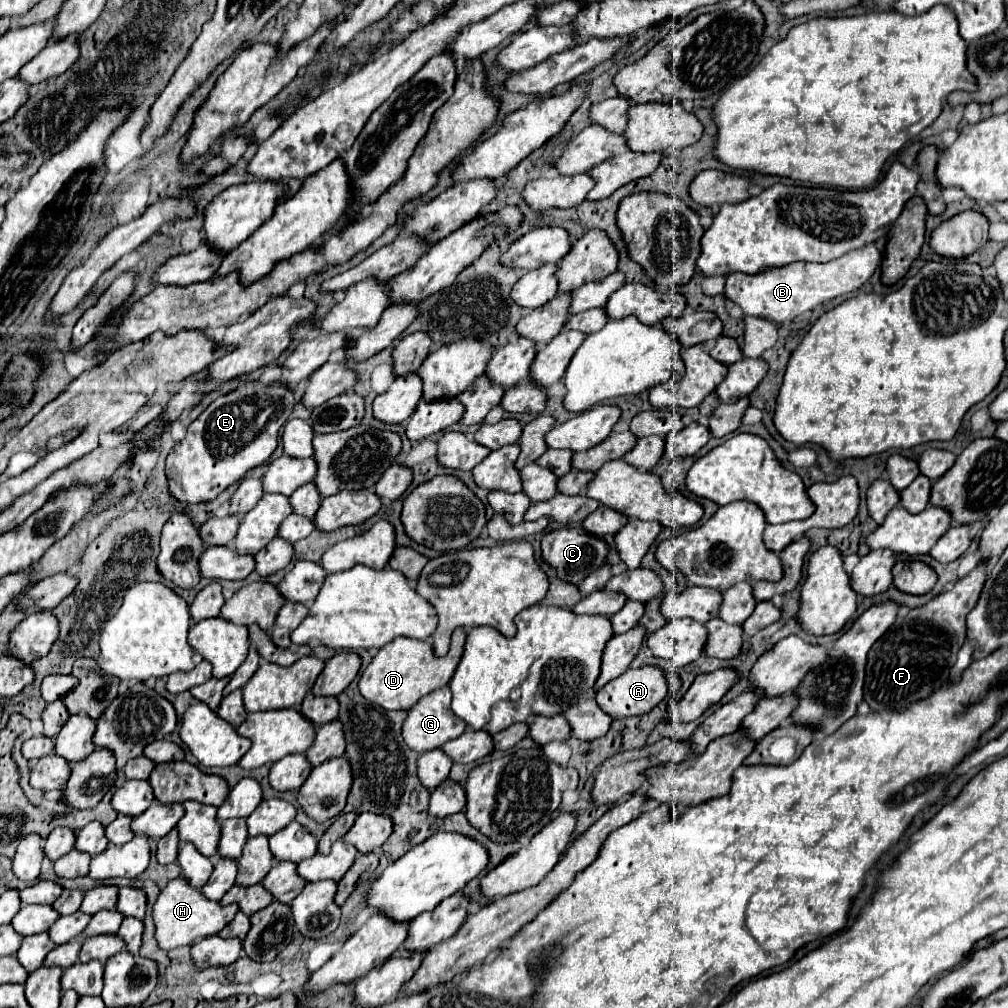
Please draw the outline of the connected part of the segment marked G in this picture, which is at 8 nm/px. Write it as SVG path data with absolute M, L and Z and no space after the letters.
M445 685L441 689L431 691L423 699L419 699L419 703L415 707L409 709L409 715L407 715L405 725L403 725L403 739L411 749L425 753L425 751L431 751L431 749L439 749L447 741L459 737L465 731L465 727L467 727L465 721L455 717L453 711L451 711L451 689Z

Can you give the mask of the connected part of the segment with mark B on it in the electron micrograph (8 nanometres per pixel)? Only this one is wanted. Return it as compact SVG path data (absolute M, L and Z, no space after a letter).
M875 243L861 247L859 251L849 251L847 255L833 259L829 263L791 263L785 267L771 267L755 275L731 273L727 275L725 297L741 305L743 315L763 317L775 323L791 321L797 315L815 309L817 305L859 289L877 269L883 255Z

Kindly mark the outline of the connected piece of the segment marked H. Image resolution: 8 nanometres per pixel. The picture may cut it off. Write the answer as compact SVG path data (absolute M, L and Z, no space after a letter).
M177 877L167 883L167 887L161 891L157 903L153 905L153 917L155 917L155 927L157 927L157 941L159 947L165 951L191 945L193 939L207 937L219 933L231 919L239 913L239 905L221 905L221 901L211 901L207 899L199 889L195 889L187 879Z

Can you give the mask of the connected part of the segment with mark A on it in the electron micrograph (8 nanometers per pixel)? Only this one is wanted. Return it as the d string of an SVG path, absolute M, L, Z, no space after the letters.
M645 665L637 669L627 669L623 675L619 675L615 681L609 681L605 687L597 691L597 703L603 711L609 711L613 719L631 717L631 715L643 715L649 713L659 701L667 697L667 671L663 667Z

